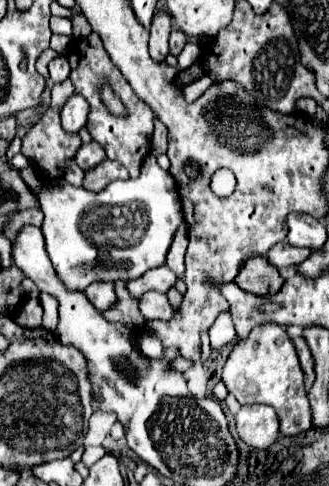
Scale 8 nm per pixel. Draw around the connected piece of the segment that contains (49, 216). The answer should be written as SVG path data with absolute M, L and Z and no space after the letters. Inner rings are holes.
M152 154L144 159L136 180L112 182L98 194L76 188L66 180L54 180L42 186L38 202L44 212L42 232L48 256L70 290L84 290L98 280L134 280L146 270L162 266L172 236L184 222L176 180L156 164Z

